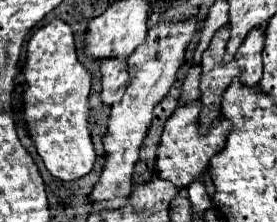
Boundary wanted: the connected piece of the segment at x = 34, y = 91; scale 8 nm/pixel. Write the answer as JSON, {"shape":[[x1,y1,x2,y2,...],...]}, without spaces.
{"shape":[[55,19,47,23,29,39,25,83,27,89,23,93,23,115,39,157,55,179,81,179,91,171,97,157,87,123,91,73,77,59,73,31,65,21]]}

